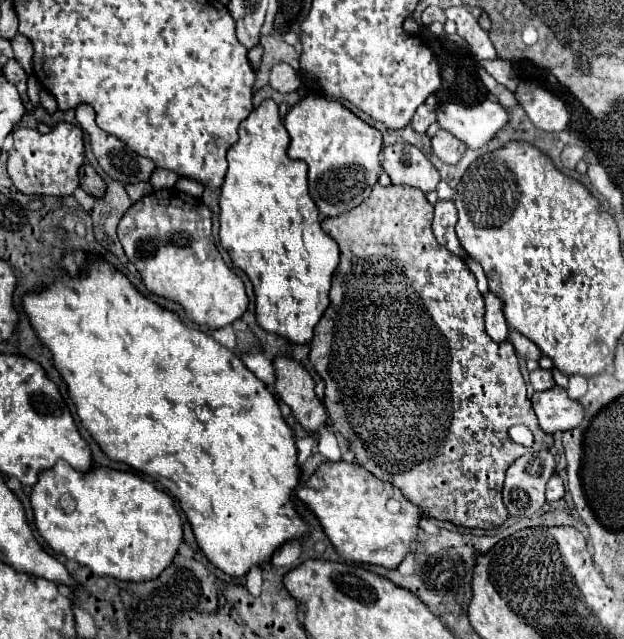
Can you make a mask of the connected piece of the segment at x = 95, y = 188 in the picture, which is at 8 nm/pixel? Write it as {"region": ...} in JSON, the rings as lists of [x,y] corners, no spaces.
{"region":[[[83,165],[79,171],[81,177],[81,189],[87,191],[93,197],[101,197],[105,193],[105,183],[103,179],[95,173],[95,169],[91,165]]]}

